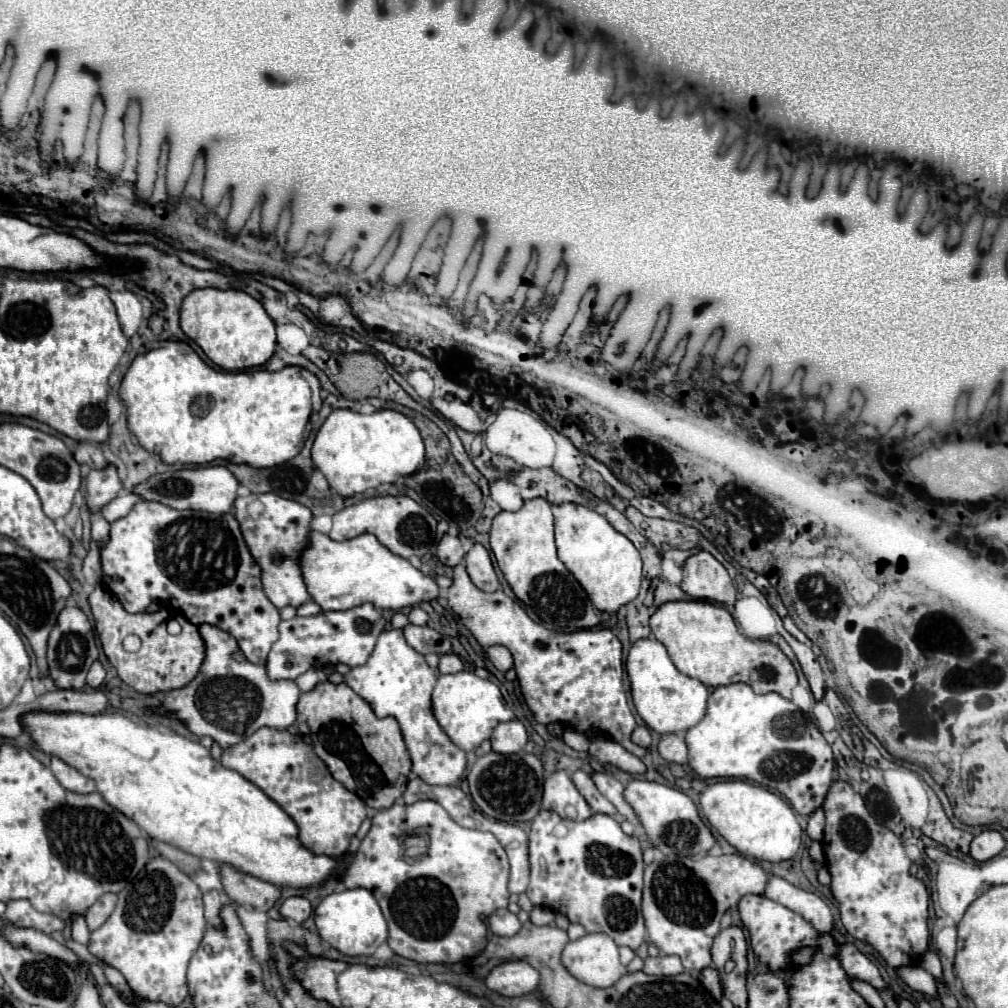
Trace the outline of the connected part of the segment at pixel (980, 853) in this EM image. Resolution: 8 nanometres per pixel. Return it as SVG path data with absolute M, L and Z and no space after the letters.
M983 830L979 836L971 842L969 856L977 862L987 862L993 856L997 856L1005 848L1005 838L997 830Z

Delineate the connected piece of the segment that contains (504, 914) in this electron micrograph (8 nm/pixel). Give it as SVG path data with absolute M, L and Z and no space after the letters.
M499 908L489 916L489 930L497 936L513 936L521 928L521 922L507 908Z

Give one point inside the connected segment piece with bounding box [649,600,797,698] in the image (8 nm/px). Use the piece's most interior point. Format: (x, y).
(703, 641)

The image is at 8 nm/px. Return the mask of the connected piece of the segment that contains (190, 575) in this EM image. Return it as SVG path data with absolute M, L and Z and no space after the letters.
M137 502L131 512L111 522L109 540L101 548L101 584L127 612L145 612L151 602L179 610L191 624L211 624L231 634L253 664L265 664L271 644L279 638L279 610L263 592L261 570L243 542L233 514L211 516L197 510L173 510L159 502Z

